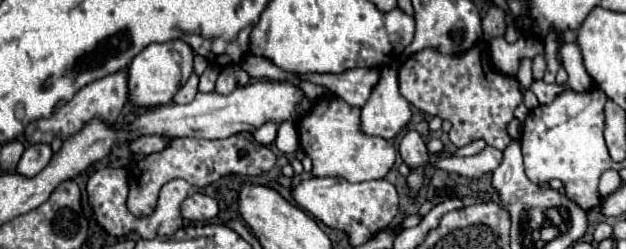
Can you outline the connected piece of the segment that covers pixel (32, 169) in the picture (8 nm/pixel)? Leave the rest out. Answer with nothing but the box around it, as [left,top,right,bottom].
[18,143,54,177]

